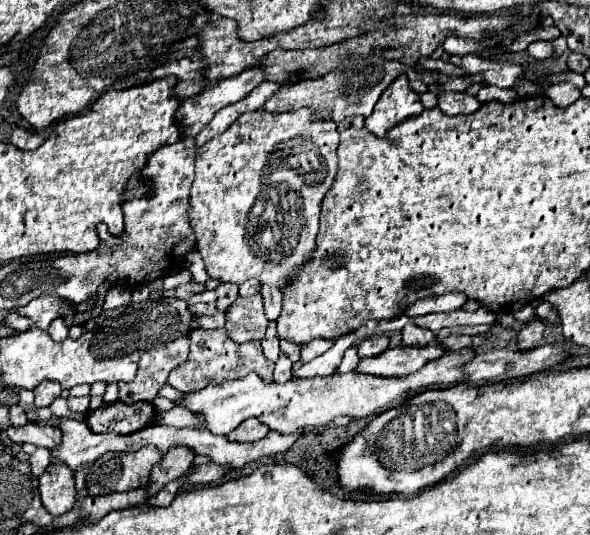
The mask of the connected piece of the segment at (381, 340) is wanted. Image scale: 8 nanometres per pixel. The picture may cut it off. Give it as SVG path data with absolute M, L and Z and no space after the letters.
M371 336L371 338L365 338L359 342L359 356L377 356L381 354L383 350L387 350L389 346L389 336Z

